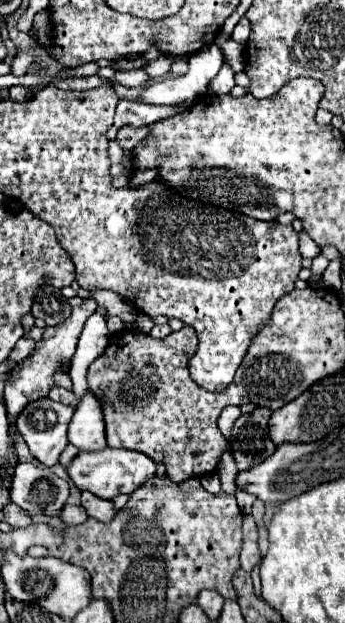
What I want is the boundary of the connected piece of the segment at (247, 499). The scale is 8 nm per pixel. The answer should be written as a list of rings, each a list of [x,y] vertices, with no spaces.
[[[237,489],[236,493],[237,503],[244,514],[249,514],[251,512],[252,505],[256,500],[253,494],[247,493],[240,489]]]

